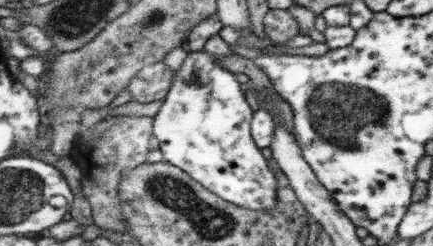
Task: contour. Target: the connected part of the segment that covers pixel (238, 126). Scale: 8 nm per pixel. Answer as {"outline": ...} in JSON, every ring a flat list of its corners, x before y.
{"outline":[[202,51,189,52,178,71,173,71,173,85,164,96,163,105,154,116,152,134,159,140,165,161,179,167,224,201,251,210,273,211,277,208,278,184,268,160,261,154,251,134,253,110,245,100,236,74,221,67,219,61]]}

